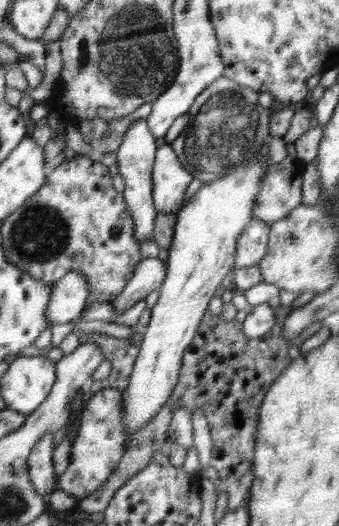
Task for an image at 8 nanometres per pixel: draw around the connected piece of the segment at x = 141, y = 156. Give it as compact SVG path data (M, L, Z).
M139 119L128 127L128 131L124 133L122 145L120 145L120 149L118 149L116 160L118 173L122 176L125 183L123 199L125 200L127 212L133 220L135 236L139 241L139 245L147 236L152 235L154 220L158 217L152 198L152 172L155 153L159 148L156 146L157 139L150 134L146 124L146 120Z

